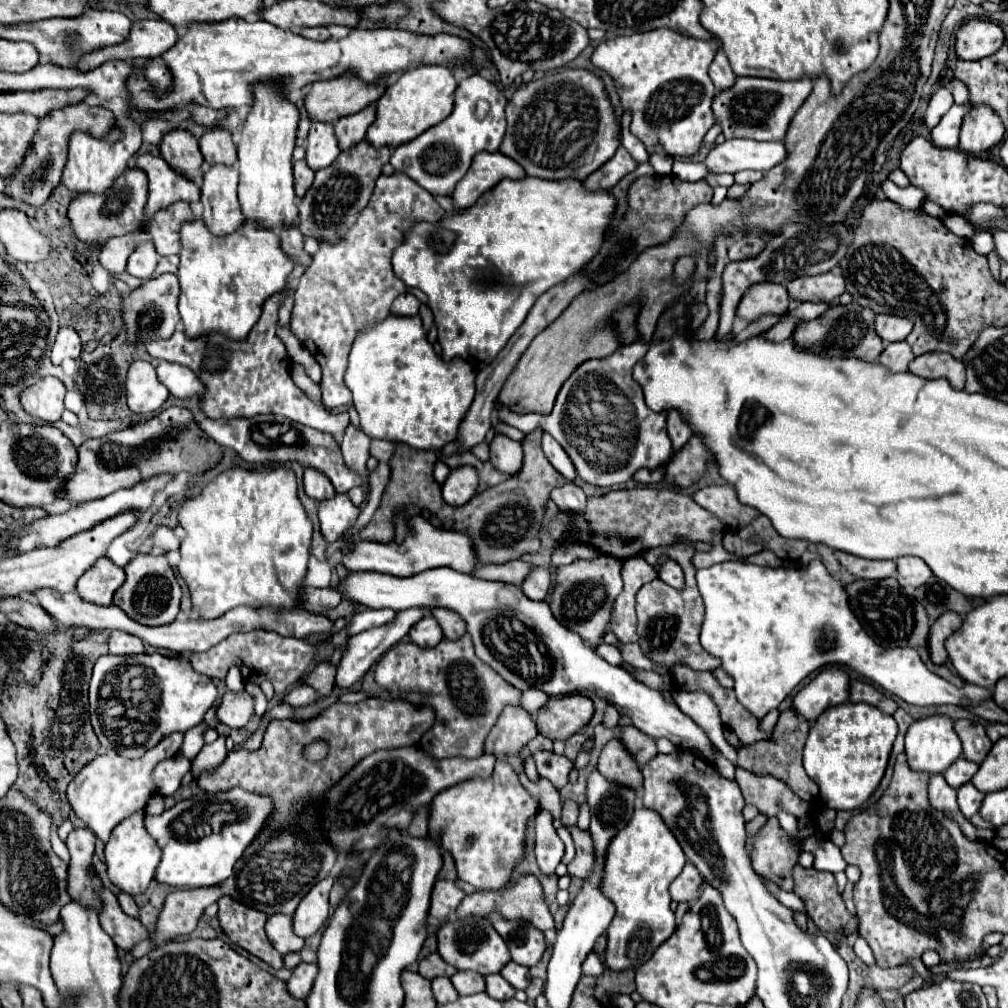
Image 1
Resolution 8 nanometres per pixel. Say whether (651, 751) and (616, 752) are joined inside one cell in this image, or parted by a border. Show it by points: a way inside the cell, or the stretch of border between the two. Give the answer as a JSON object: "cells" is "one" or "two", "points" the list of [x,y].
{"cells":"two","points":[[617,732],[624,742],[626,749],[632,754],[632,757],[634,757],[641,768]]}

